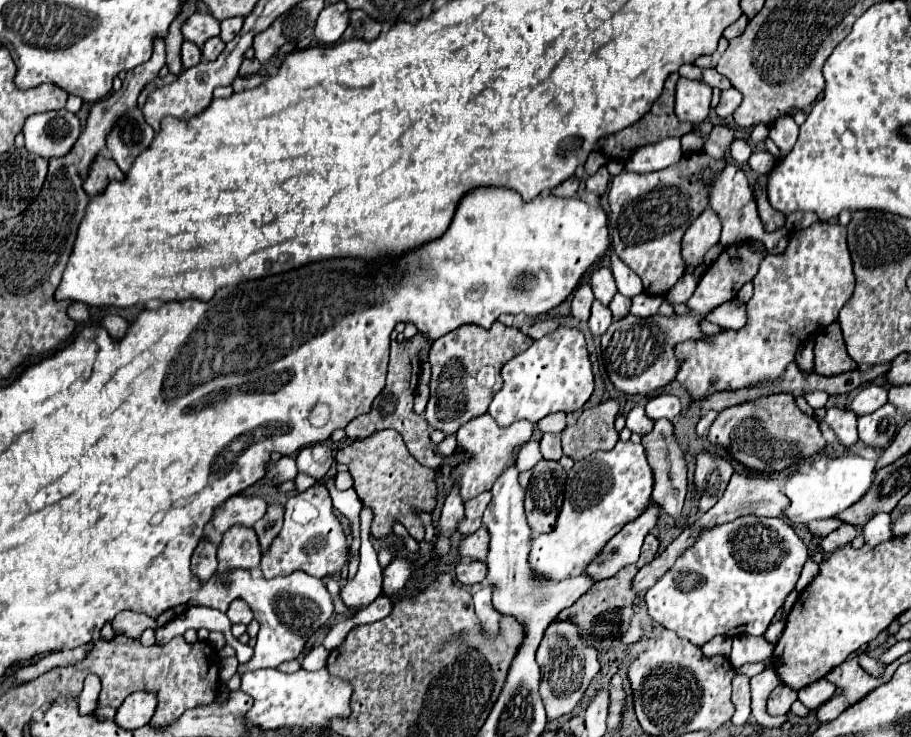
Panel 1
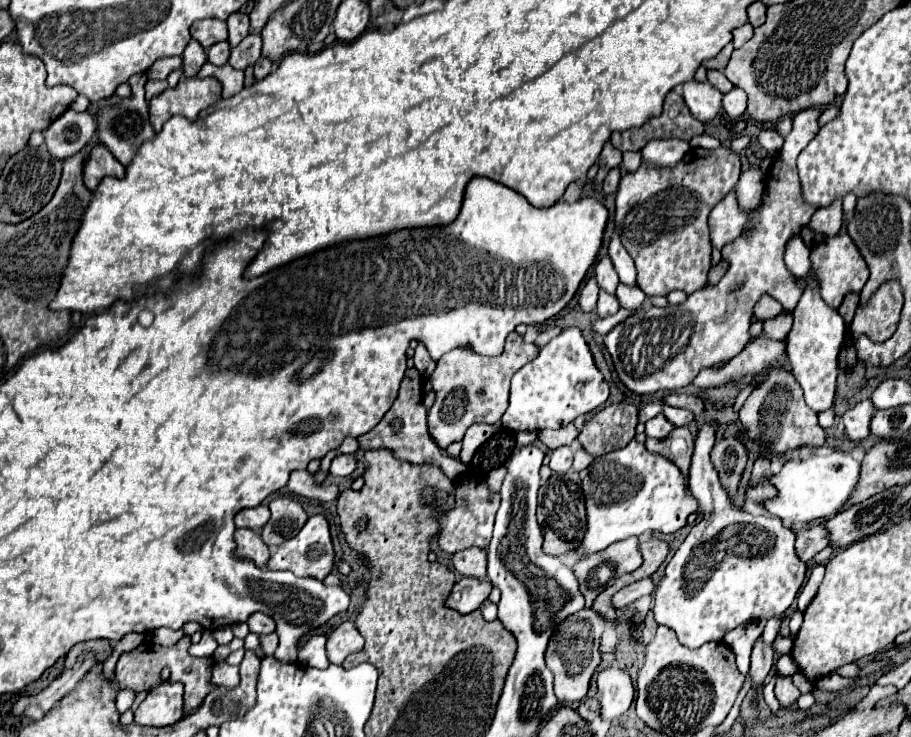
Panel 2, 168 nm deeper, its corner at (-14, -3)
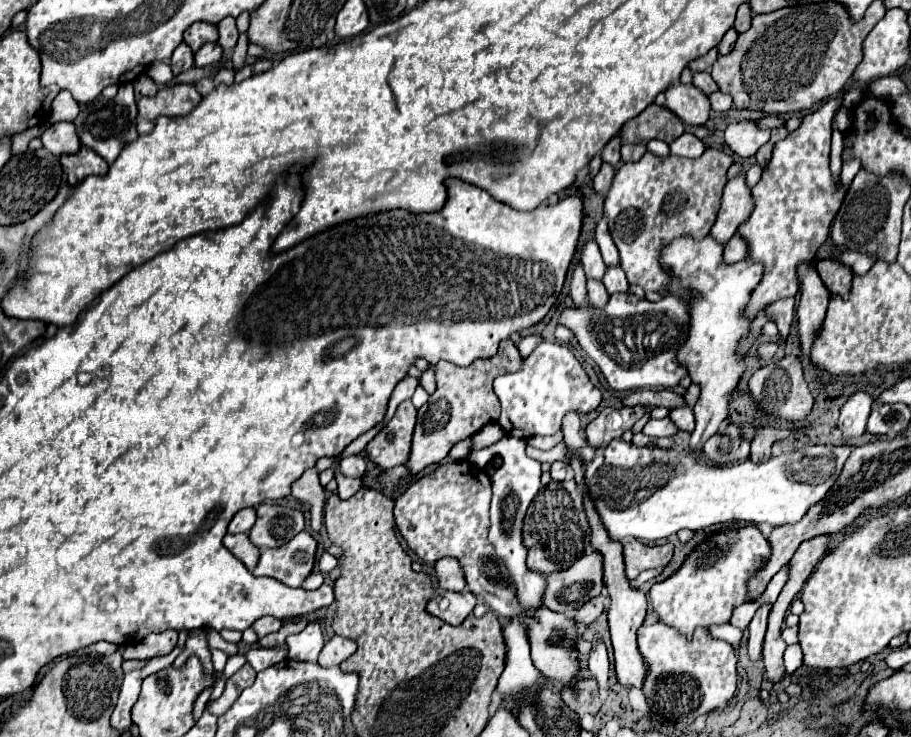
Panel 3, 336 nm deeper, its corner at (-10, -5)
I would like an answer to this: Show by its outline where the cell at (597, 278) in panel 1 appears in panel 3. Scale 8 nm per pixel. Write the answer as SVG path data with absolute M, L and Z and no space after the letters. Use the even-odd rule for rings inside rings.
M590 240L590 242L584 244L582 266L584 266L584 272L586 272L588 278L592 278L592 280L602 280L604 278L606 266L604 266L602 254L600 254L600 250L598 250L598 246L596 246L594 240Z

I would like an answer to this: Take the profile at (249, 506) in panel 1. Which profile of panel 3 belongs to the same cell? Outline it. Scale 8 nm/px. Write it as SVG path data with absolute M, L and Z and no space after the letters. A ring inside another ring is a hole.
M244 508L244 510L240 510L240 512L232 518L232 522L230 522L230 526L228 526L228 532L230 532L230 534L250 532L254 524L256 524L256 510L254 510L254 508Z

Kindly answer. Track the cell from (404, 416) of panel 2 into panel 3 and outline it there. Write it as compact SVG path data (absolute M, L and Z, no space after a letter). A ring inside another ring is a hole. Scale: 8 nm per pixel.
M410 400L402 402L394 418L368 442L366 446L368 458L382 466L384 470L394 468L398 464L406 464L410 458L416 414L418 410Z

